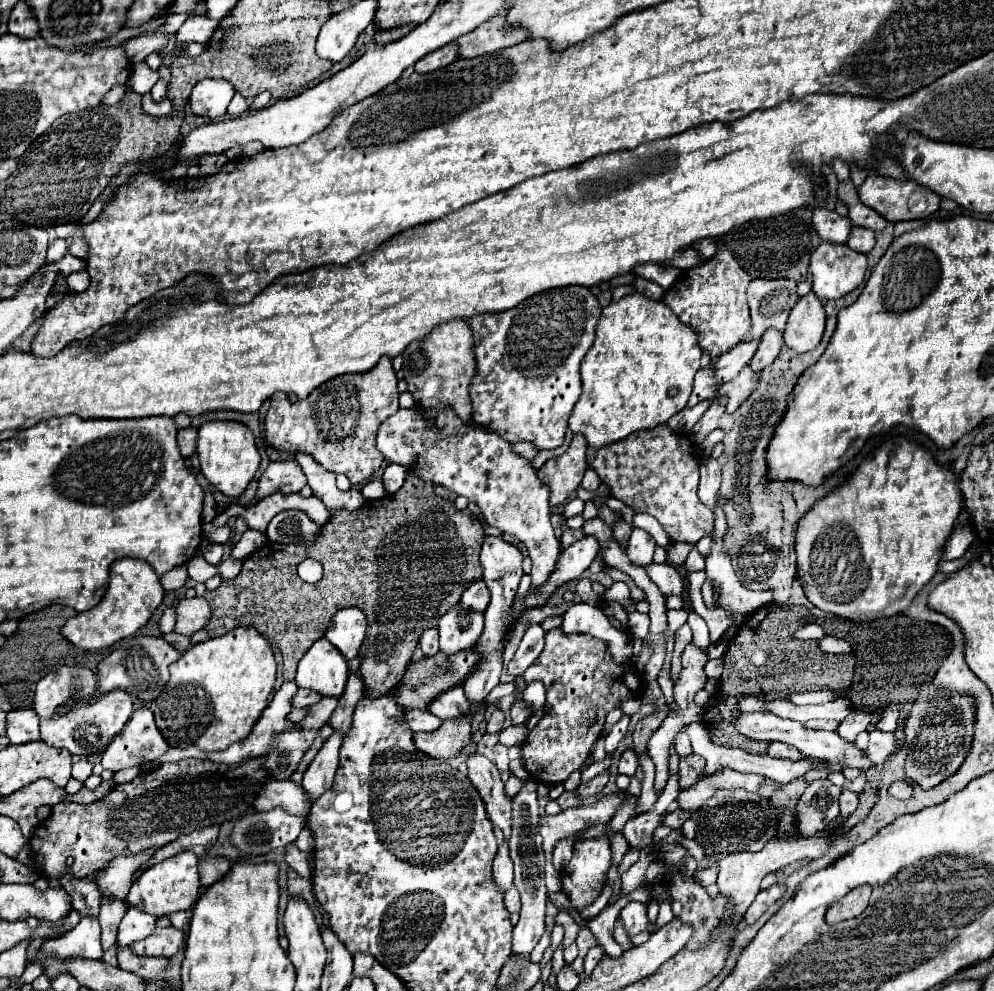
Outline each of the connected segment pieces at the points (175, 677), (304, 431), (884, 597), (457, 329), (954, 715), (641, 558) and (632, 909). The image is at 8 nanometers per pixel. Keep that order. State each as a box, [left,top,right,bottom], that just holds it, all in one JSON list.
[[151,628,277,752],[265,356,399,488],[795,438,961,622],[403,320,475,422],[903,686,975,790],[627,528,655,566],[619,902,649,938]]

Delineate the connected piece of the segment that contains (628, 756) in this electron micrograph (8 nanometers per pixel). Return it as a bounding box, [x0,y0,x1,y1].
[619,750,639,776]

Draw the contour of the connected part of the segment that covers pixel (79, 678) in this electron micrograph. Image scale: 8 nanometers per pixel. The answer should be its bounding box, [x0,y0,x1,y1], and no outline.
[33,666,133,754]

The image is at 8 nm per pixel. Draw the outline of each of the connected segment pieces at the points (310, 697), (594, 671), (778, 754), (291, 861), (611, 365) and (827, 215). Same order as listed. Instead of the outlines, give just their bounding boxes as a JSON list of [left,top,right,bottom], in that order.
[[293,688,321,708],[521,628,643,784],[767,742,803,760],[285,846,311,878],[569,292,701,448],[813,206,851,242]]

